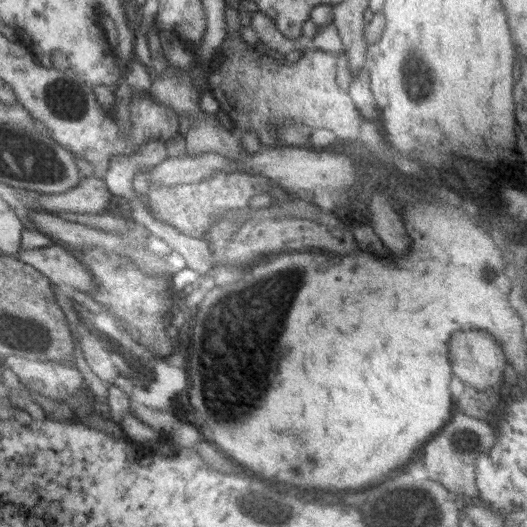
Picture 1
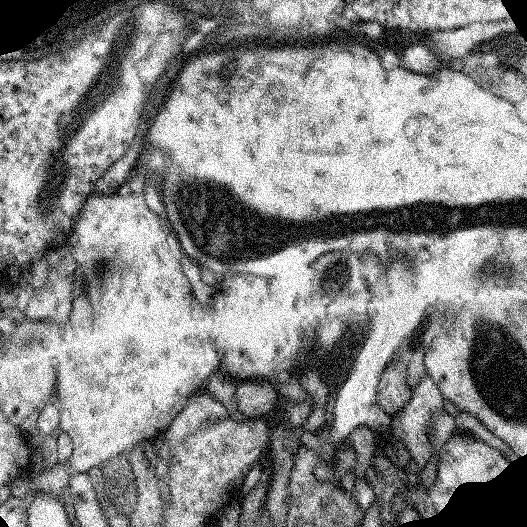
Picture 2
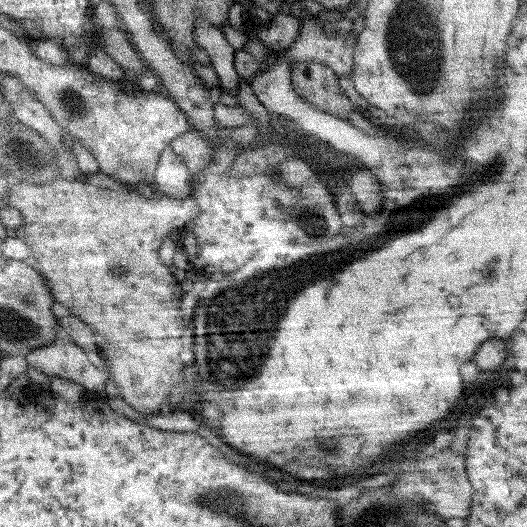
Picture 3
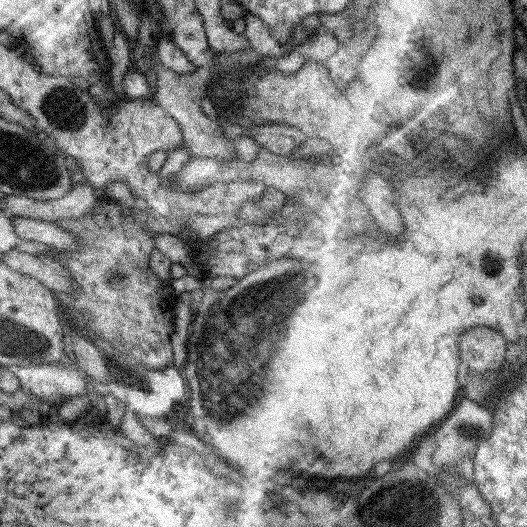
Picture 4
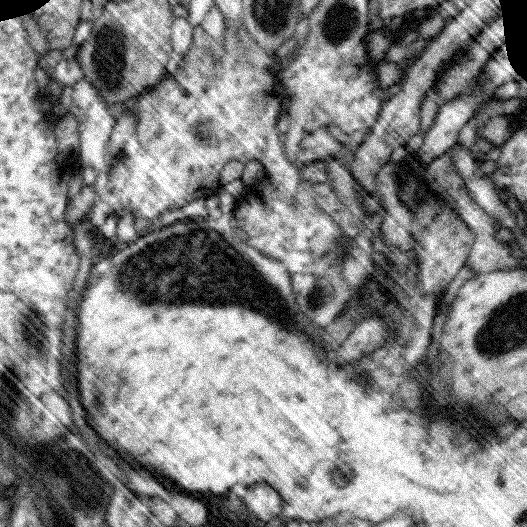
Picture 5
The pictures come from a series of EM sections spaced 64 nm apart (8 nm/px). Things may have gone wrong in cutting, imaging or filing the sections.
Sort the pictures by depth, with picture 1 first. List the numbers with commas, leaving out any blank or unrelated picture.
1, 4, 5, 3, 2

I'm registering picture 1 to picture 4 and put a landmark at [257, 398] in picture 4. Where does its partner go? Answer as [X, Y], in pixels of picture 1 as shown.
[258, 389]

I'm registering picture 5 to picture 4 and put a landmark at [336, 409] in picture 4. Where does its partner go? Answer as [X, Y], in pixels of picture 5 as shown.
[148, 388]

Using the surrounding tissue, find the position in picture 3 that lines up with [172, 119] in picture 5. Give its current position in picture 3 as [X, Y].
[95, 293]

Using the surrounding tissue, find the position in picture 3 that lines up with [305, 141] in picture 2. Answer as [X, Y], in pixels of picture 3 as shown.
[357, 347]

